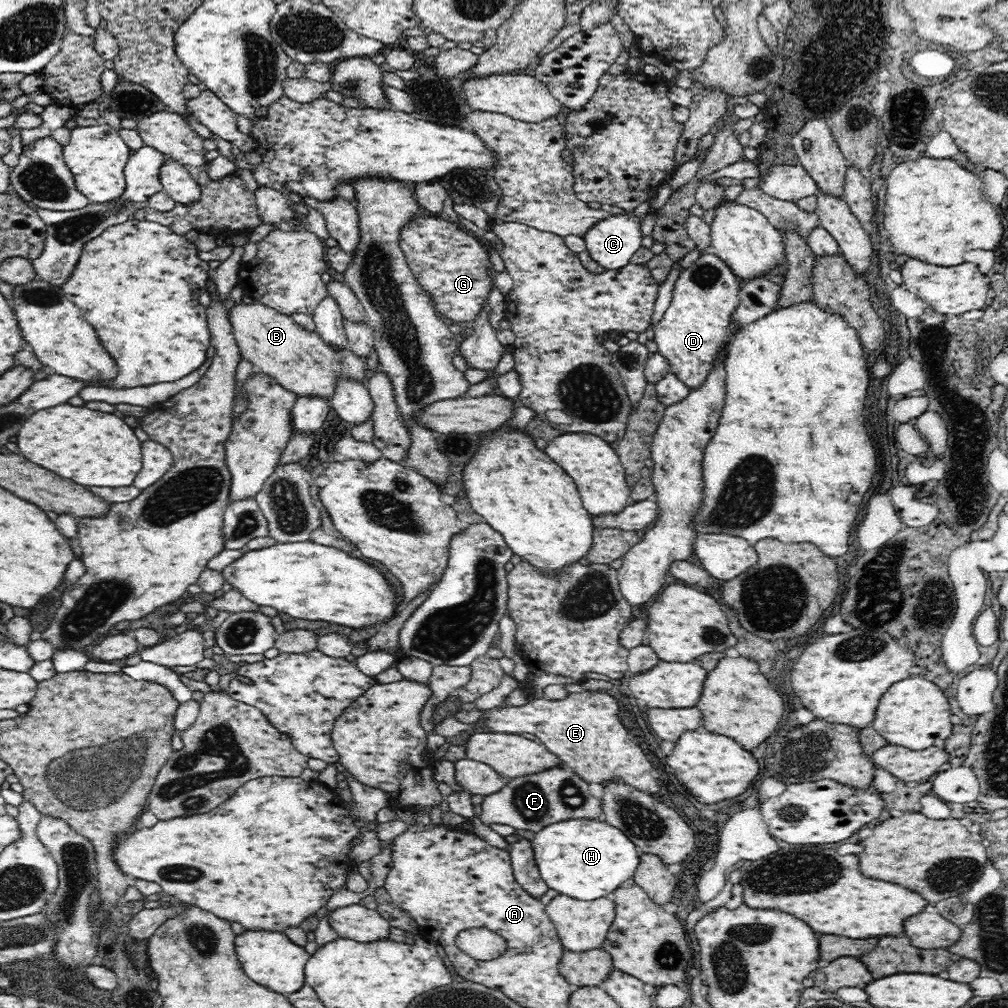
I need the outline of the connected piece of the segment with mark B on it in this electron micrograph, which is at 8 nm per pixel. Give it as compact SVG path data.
M245 299L237 305L230 303L230 306L229 321L243 358L252 362L257 372L268 373L278 383L290 389L290 391L296 392L299 398L319 396L319 398L332 400L338 378L345 379L348 377L348 379L356 379L356 381L366 383L370 373L367 368L366 358L356 356L349 348L337 350L328 342L324 342L324 339L320 338L317 332L309 332L290 316L281 314L281 312L265 304Z

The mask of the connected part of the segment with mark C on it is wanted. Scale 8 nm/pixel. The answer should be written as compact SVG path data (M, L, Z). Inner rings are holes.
M656 195L641 202L633 211L626 211L624 214L611 214L612 216L604 217L604 220L593 224L588 232L583 236L586 248L590 256L604 269L617 269L622 265L628 264L634 252L641 247L642 230L640 229L641 221L651 212L650 199Z

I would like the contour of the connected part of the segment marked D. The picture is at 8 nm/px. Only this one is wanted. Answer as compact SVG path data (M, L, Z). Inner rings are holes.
M706 250L699 254L698 259L688 268L684 269L675 282L673 297L663 318L653 326L654 338L658 346L658 352L668 359L670 372L674 373L682 383L688 386L688 390L699 387L707 377L713 362L728 350L737 332L731 332L731 314L739 303L737 292L740 281L735 272L724 262L716 252Z

